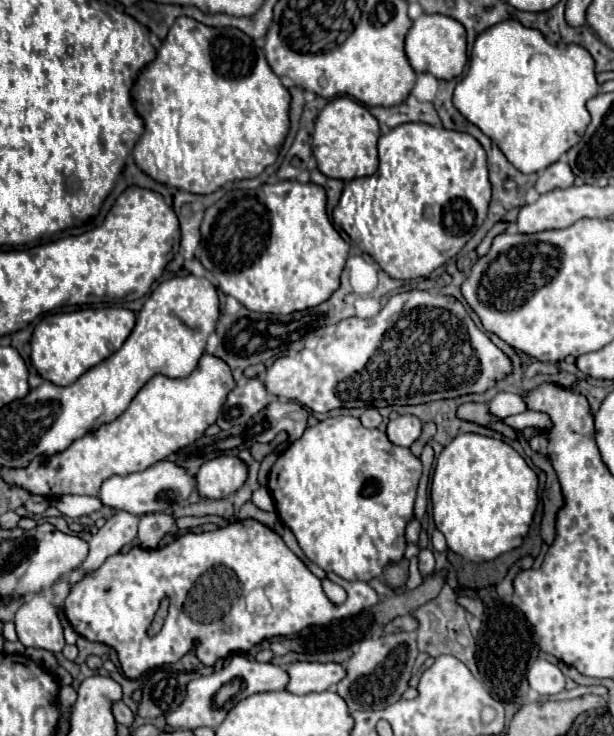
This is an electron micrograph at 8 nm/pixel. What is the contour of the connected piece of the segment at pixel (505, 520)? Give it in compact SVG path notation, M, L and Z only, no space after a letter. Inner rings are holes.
M464 433L448 443L436 463L432 477L432 505L436 527L444 533L448 549L472 563L492 561L522 545L538 507L538 477L528 463L504 441Z

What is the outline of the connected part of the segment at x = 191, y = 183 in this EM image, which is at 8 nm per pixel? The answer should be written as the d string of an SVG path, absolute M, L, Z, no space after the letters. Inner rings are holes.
M184 15L178 17L176 23L170 27L166 39L162 41L162 47L156 53L156 59L150 61L138 73L138 77L136 77L134 85L132 85L132 101L134 101L134 107L136 107L138 115L144 121L144 133L140 135L140 139L134 145L134 151L132 151L136 165L146 175L150 175L152 179L156 179L156 181L160 181L164 185L172 185L172 187L178 187L182 191L198 193L198 195L214 193L216 189L220 189L228 181L258 177L268 165L272 165L276 161L278 151L280 151L280 147L282 147L282 143L284 143L284 139L288 135L288 129L290 129L290 117L288 117L288 113L290 113L290 93L282 85L282 81L274 75L270 65L266 63L264 51L260 47L256 47L254 41L246 33L236 29L236 27L208 27L204 23L198 23L192 17L184 17Z

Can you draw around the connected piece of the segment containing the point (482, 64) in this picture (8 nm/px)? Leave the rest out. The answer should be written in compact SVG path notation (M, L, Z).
M508 19L504 23L496 23L496 27L490 27L476 37L468 71L454 89L454 107L470 123L480 127L482 133L500 147L500 151L518 171L536 173L556 163L570 147L574 147L582 139L590 123L586 101L596 93L598 81L594 59L584 47L566 45L562 49L550 45L538 29L530 29L520 21Z

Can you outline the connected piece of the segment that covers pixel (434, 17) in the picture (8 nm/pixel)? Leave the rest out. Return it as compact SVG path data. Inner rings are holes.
M424 13L418 17L408 35L406 35L406 57L416 73L432 73L438 79L454 79L464 73L468 55L466 55L466 31L462 23L456 23L456 19L442 15L442 13Z

